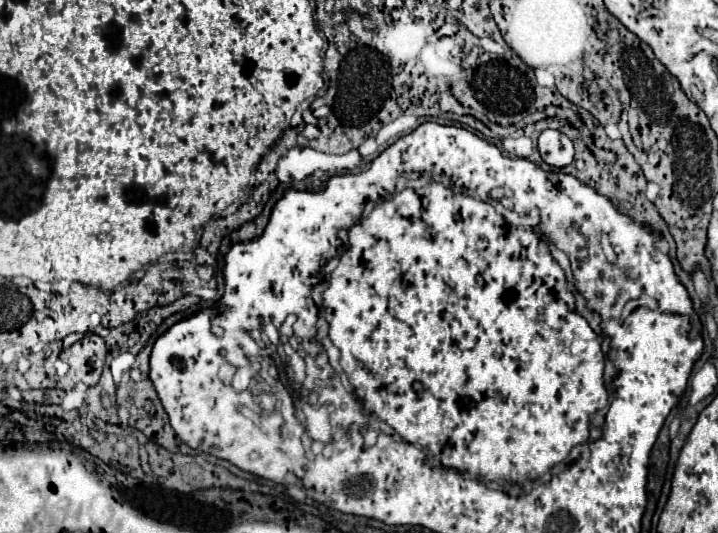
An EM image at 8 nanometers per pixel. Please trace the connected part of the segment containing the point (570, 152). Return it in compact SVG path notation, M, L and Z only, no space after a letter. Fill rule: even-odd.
M544 131L540 137L538 137L538 151L540 151L540 157L552 165L552 167L566 167L572 163L574 159L574 145L572 141L562 135L560 131Z

